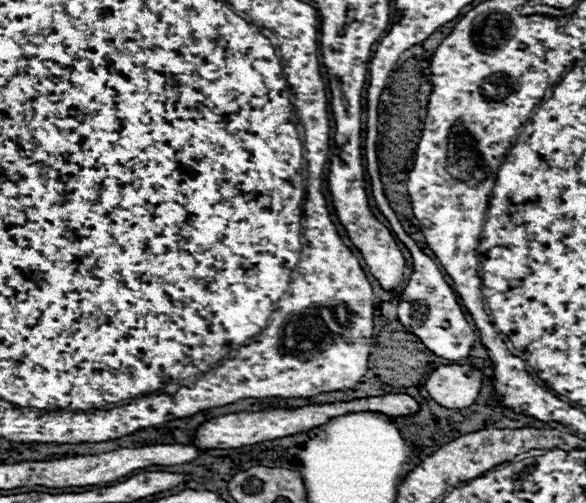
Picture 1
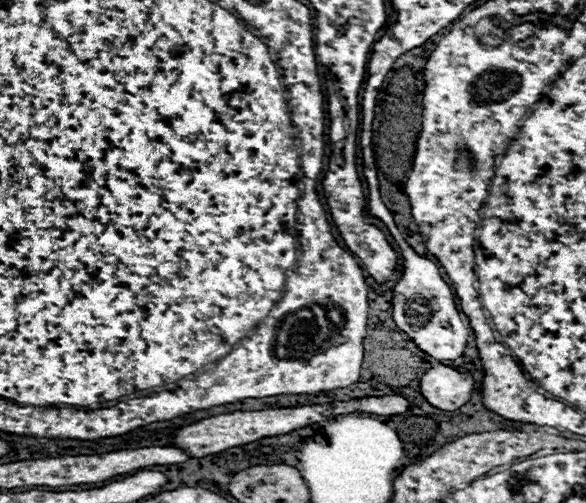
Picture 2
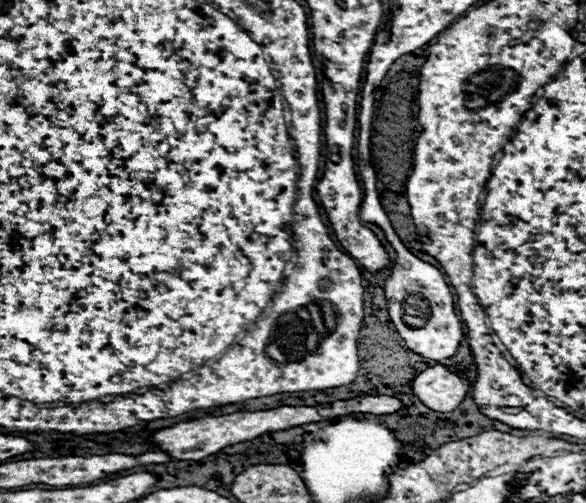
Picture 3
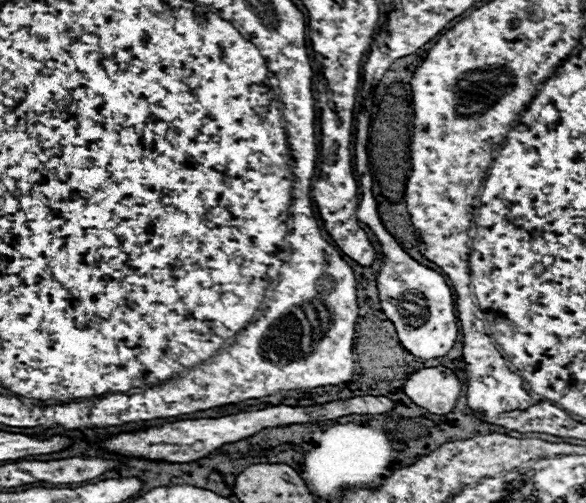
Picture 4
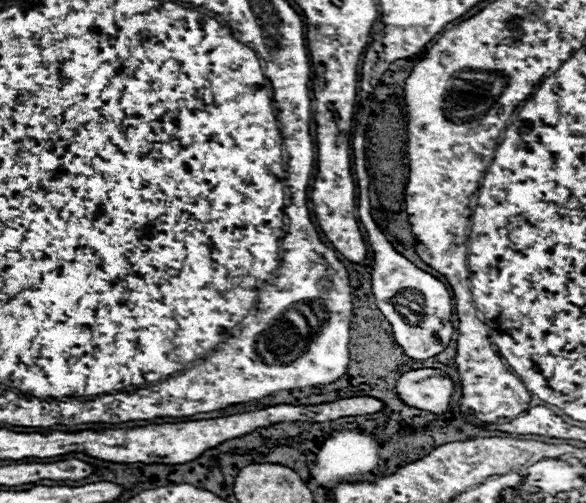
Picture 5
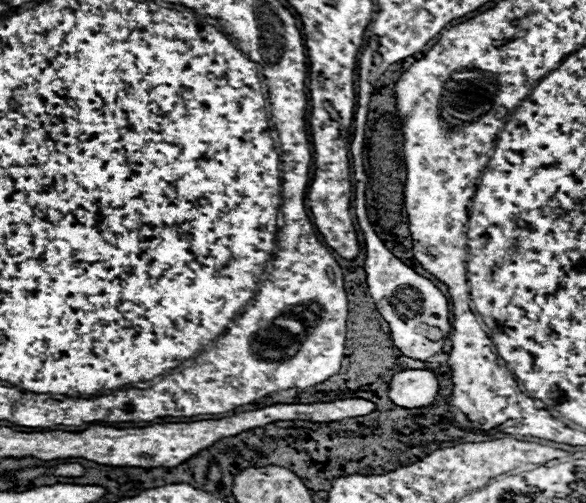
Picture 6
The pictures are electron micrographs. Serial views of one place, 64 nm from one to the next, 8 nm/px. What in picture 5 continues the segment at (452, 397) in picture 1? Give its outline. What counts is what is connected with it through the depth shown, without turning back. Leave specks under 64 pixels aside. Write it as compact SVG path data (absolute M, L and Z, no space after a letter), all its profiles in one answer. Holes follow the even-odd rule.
M420 368L402 374L396 392L408 406L444 414L454 394L454 382L450 376L442 376L442 370L438 368Z

